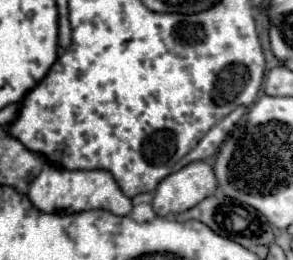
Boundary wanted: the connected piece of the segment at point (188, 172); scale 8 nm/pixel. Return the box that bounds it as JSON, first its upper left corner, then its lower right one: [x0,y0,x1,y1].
[153,161,217,217]

